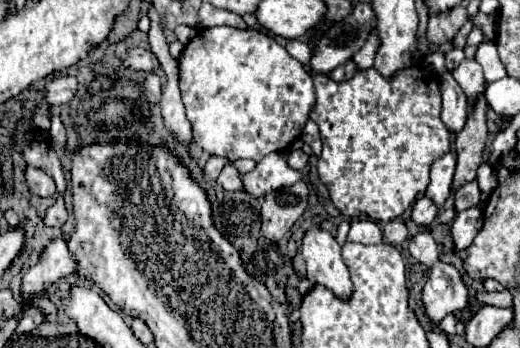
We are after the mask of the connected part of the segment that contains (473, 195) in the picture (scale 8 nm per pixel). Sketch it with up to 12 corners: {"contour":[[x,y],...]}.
{"contour":[[477,180],[453,194],[457,212],[479,204]]}

